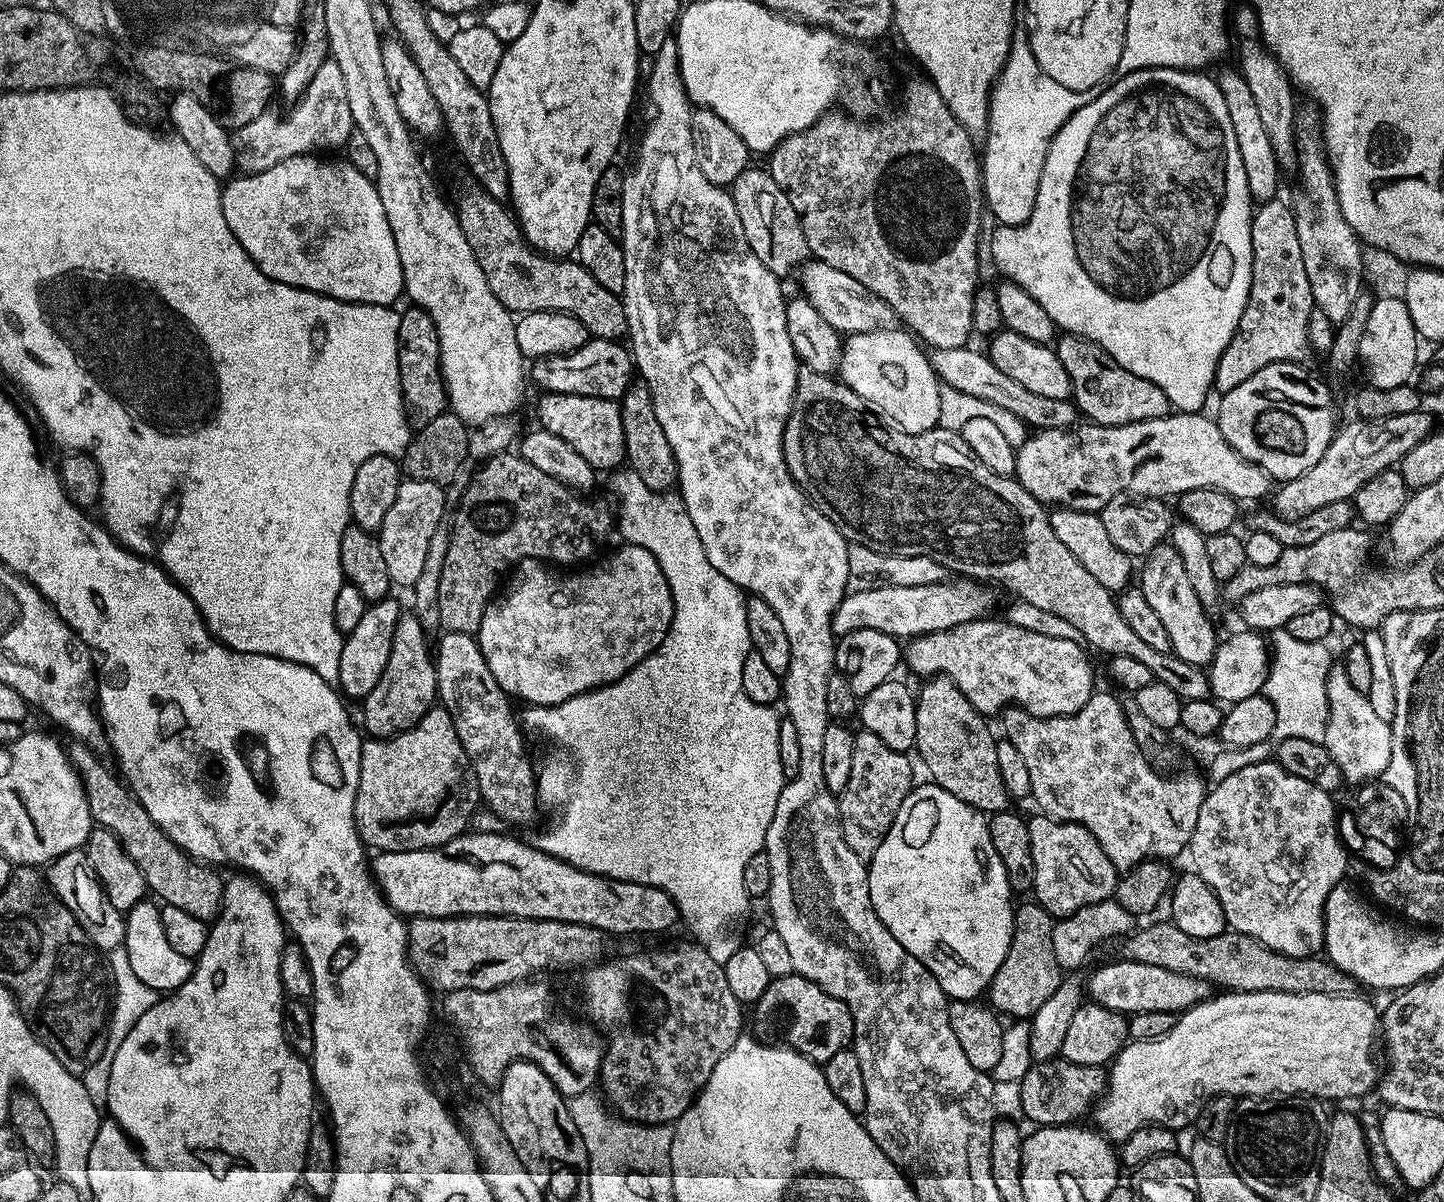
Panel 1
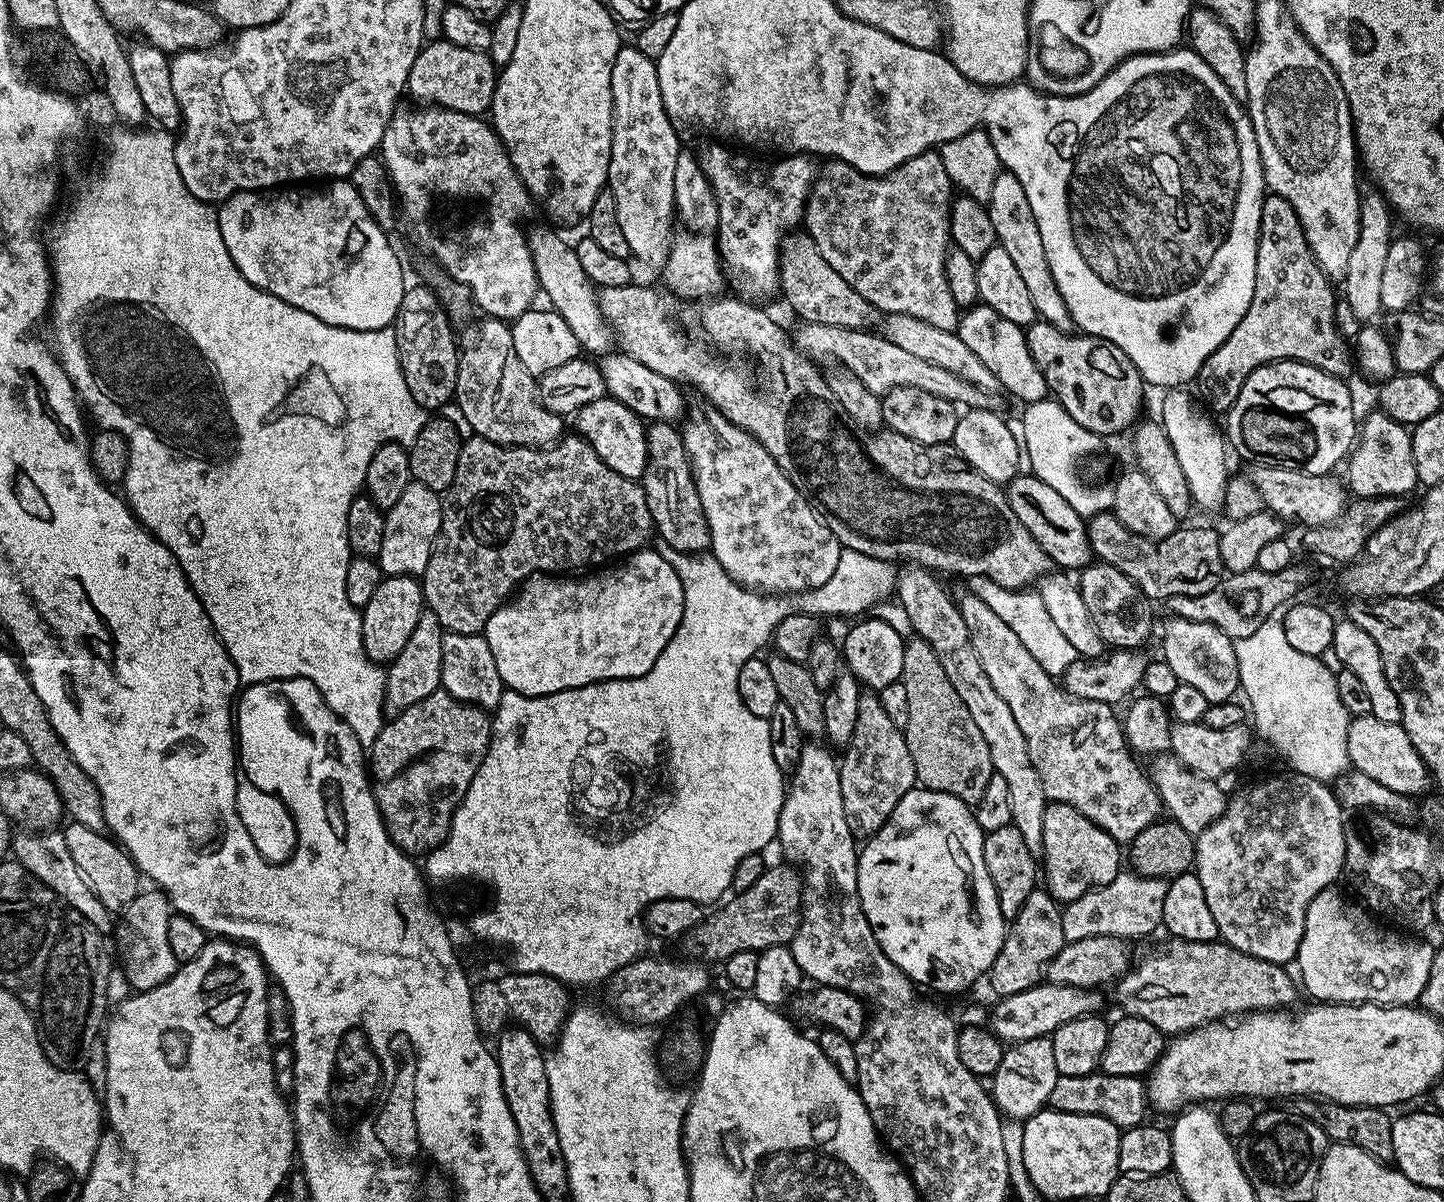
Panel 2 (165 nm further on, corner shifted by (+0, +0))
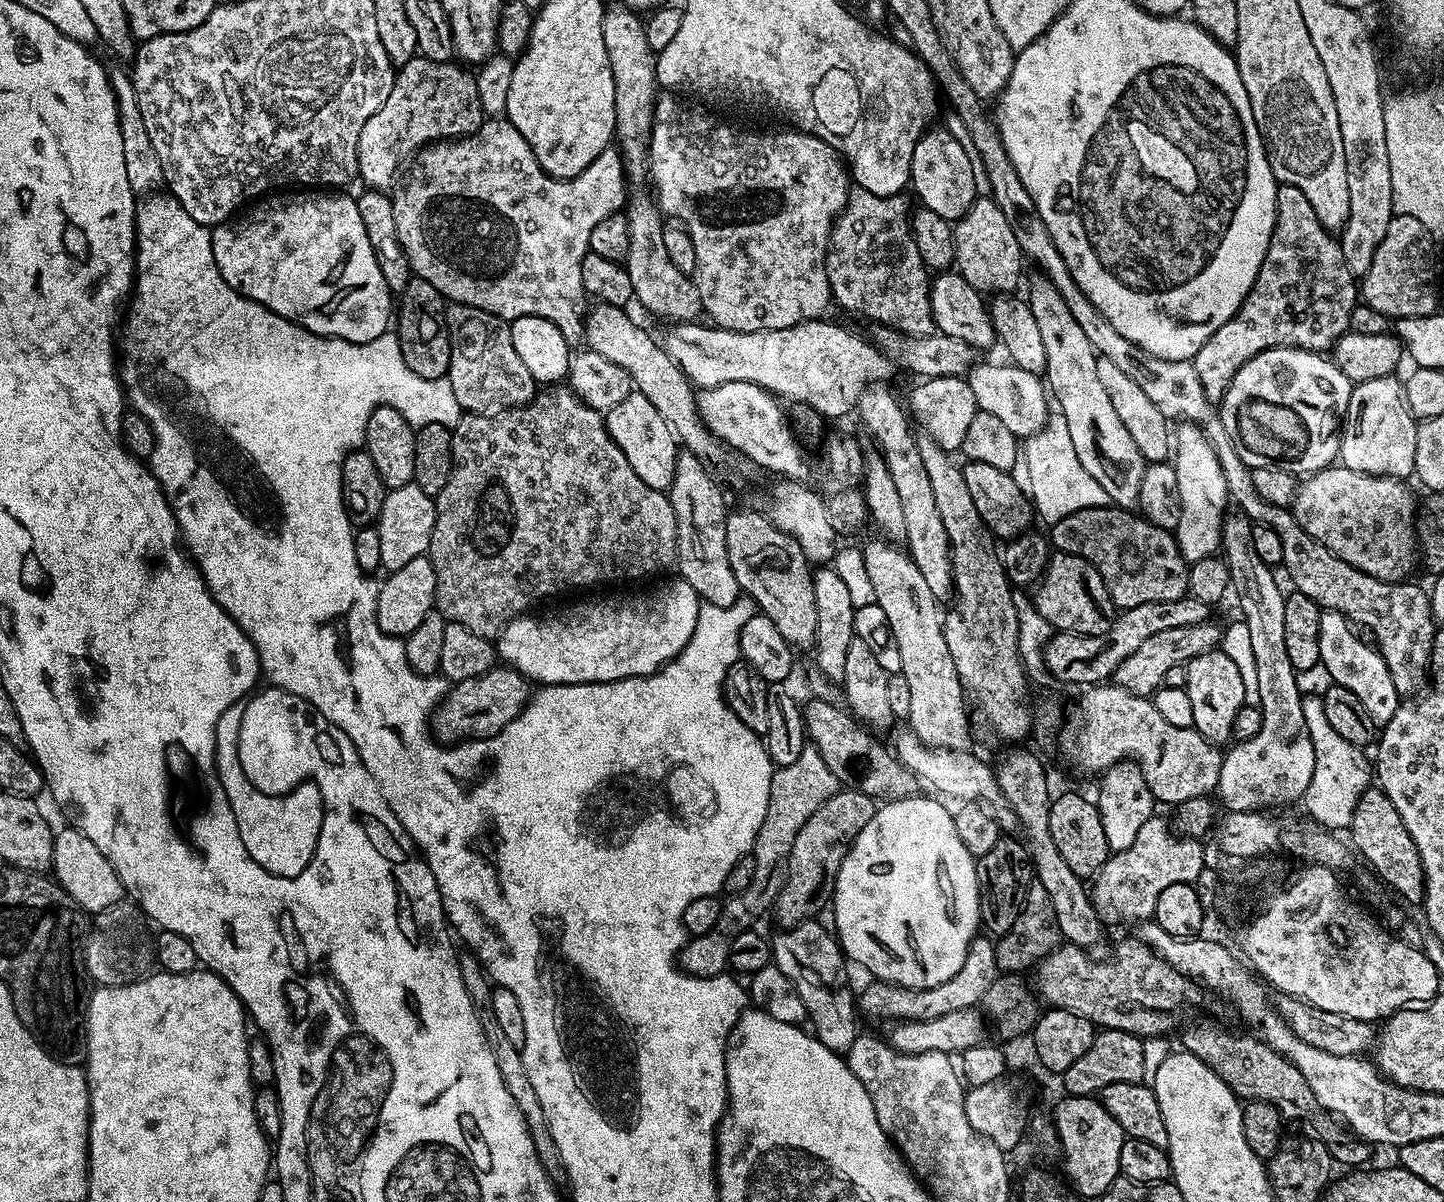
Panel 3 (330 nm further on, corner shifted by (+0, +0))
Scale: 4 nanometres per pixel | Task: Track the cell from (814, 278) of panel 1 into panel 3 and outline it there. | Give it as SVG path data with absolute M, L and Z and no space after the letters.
M1011 362L1004 364L977 363L968 371L966 382L974 392L979 411L994 414L1017 438L1027 438L1042 430L1050 417L1050 396L1046 384L1037 373L1017 368Z

